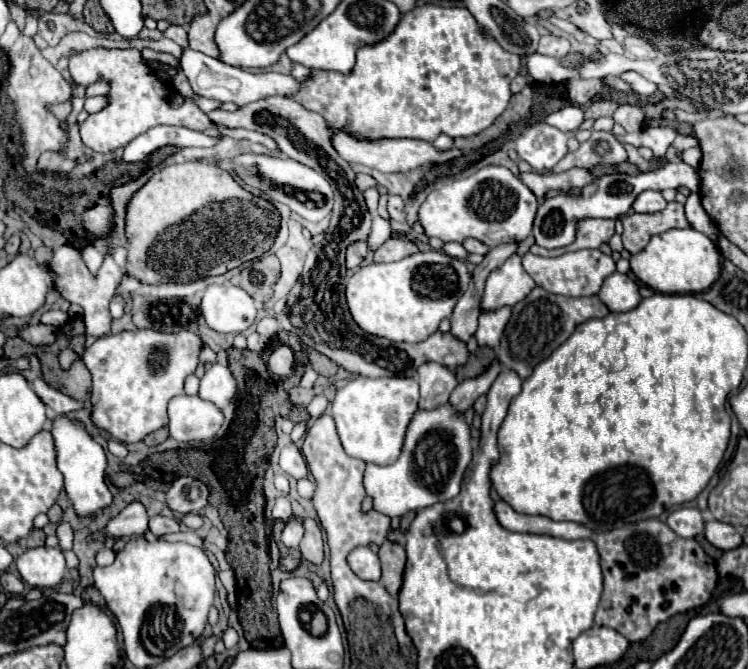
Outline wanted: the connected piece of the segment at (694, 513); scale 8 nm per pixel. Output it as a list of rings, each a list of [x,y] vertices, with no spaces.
[[[697,508],[673,510],[667,518],[667,526],[683,538],[695,538],[695,536],[703,534],[703,518],[701,518],[701,512]]]

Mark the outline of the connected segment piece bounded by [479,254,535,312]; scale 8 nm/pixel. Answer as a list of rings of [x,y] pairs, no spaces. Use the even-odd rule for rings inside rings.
[[[515,254],[505,264],[493,270],[487,278],[485,292],[481,296],[481,312],[495,312],[503,306],[515,306],[535,288],[533,278],[523,270],[521,258]]]

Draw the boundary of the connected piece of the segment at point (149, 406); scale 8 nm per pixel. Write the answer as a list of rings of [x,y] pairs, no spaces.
[[[137,328],[137,330],[123,330],[119,334],[101,336],[83,352],[83,362],[93,376],[93,392],[91,392],[91,422],[109,432],[111,438],[133,444],[141,442],[147,434],[167,426],[167,402],[173,396],[185,394],[183,384],[189,374],[195,372],[199,364],[199,354],[203,350],[203,340],[195,332],[159,332],[155,328]]]

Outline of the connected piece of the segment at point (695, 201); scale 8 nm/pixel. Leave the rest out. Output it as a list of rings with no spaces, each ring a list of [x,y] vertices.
[[[689,194],[687,202],[685,202],[685,216],[687,216],[687,222],[691,228],[695,228],[697,232],[703,232],[713,244],[719,242],[719,228],[713,224],[709,214],[705,212],[699,194]]]

